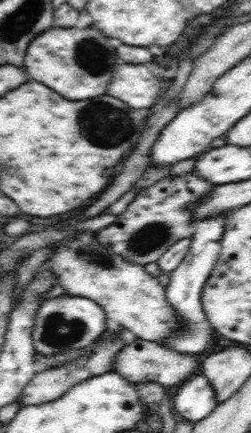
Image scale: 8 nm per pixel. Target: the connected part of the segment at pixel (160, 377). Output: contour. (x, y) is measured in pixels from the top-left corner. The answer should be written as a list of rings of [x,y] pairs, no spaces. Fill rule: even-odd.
[[[132,338],[132,341],[122,348],[122,352],[114,361],[112,371],[117,372],[135,386],[137,383],[149,381],[151,384],[166,388],[180,384],[199,373],[201,366],[197,355],[180,354],[172,348],[162,346],[161,343]]]

